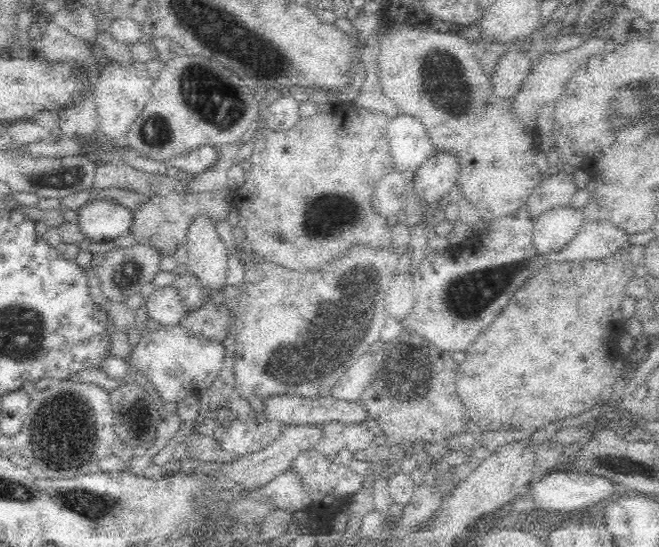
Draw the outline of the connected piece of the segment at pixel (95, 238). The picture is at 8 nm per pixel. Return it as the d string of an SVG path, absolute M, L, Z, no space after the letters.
M93 192L91 198L77 211L77 223L85 237L91 242L108 242L120 236L130 235L133 212L113 198L109 193Z

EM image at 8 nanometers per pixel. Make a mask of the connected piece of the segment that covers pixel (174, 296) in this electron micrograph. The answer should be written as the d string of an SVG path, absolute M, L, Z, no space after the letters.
M174 284L156 287L146 298L144 307L150 318L161 326L178 324L189 312Z

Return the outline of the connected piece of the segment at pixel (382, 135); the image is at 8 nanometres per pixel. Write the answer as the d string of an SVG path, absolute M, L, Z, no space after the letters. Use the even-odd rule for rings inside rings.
M353 103L344 105L336 110L319 109L316 114L299 119L286 129L265 128L262 131L264 136L255 142L249 156L250 168L245 171L250 196L236 206L240 208L240 227L245 230L243 244L252 259L258 258L292 270L314 272L322 264L334 260L334 254L346 250L350 242L391 241L392 229L390 232L386 230L386 220L370 210L370 194L376 182L396 168L389 154L393 119L383 112L358 109Z

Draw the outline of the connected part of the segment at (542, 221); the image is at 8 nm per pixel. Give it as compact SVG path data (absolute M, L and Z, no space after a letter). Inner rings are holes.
M569 204L544 212L535 219L531 231L531 241L538 254L548 254L562 250L574 236L584 221L583 211Z

